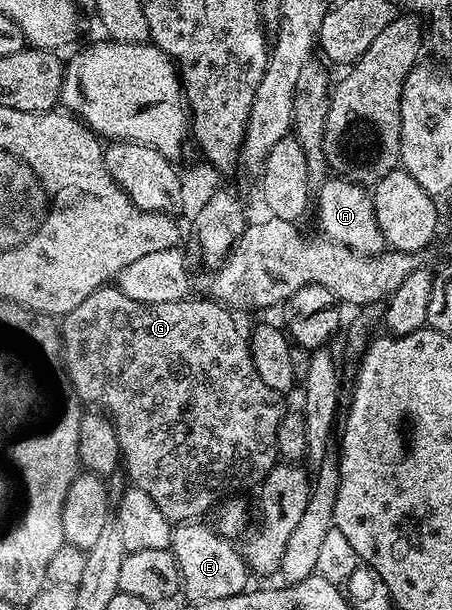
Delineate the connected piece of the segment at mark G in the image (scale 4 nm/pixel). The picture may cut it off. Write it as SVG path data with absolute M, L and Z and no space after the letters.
M110 284L91 292L91 296L87 296L87 300L79 304L79 308L71 308L71 312L64 315L59 326L63 341L63 370L64 373L65 370L69 373L69 378L77 389L76 397L82 403L90 402L93 405L90 407L107 412L108 417L113 419L121 445L123 470L129 473L128 481L136 489L147 492L147 496L155 500L159 512L163 512L163 516L167 516L174 524L188 524L194 520L204 519L204 514L209 509L210 513L218 504L234 496L244 495L246 493L244 490L256 491L271 472L271 468L278 465L277 433L279 424L287 412L286 399L271 388L267 388L259 372L255 372L246 331L243 332L237 327L237 322L233 319L234 311L228 306L221 305L212 297L193 297L186 296L179 302L147 304L139 300L131 300L131 296L118 290L116 285Z

